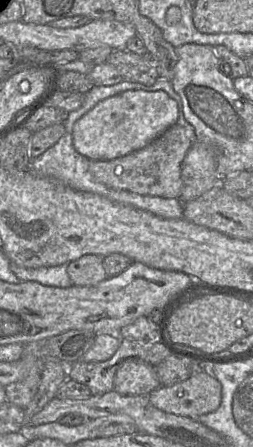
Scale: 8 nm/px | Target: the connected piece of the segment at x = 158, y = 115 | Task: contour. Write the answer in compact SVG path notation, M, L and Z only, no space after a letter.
M127 90L98 102L75 122L73 147L89 160L113 160L144 148L177 121L177 102L164 91Z

